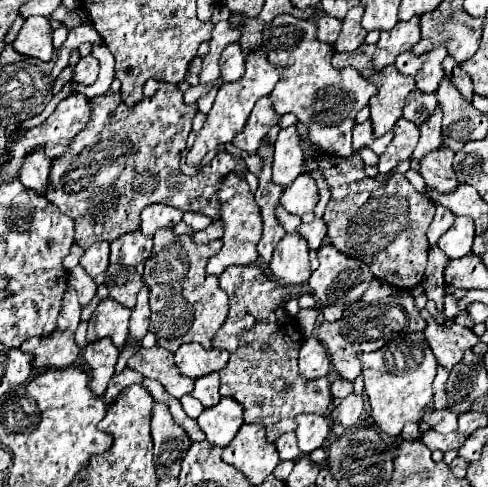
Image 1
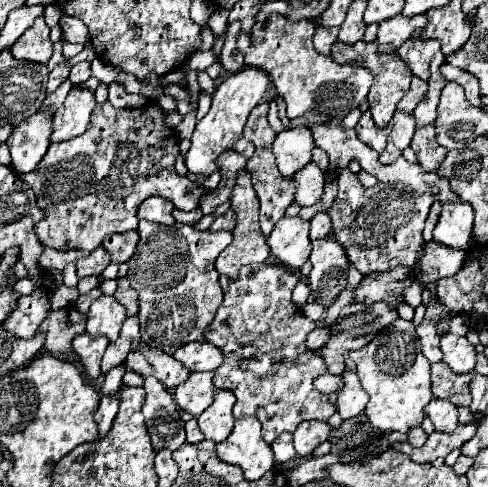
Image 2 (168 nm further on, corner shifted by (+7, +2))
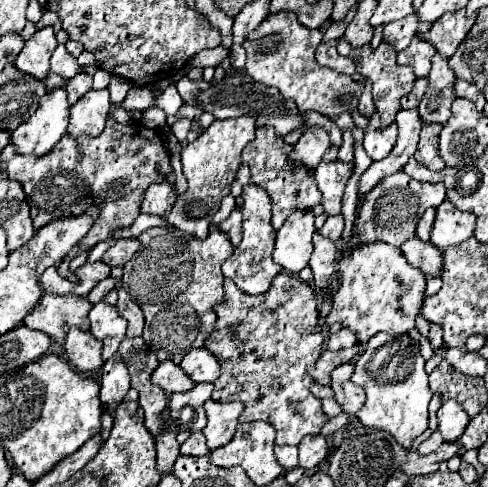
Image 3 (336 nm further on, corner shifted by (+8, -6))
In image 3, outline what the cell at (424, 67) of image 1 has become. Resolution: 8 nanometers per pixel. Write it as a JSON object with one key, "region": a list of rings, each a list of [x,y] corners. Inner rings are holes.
{"region":[[[412,38],[410,46],[398,52],[398,64],[412,66],[416,76],[428,76],[434,54],[436,54],[436,48],[430,42],[422,38]]]}

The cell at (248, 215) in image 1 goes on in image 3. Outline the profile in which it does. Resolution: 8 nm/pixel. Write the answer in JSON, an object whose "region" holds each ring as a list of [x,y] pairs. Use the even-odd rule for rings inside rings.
{"region":[[[254,184],[244,186],[242,198],[244,198],[244,210],[242,210],[244,238],[242,238],[240,246],[236,248],[236,252],[232,254],[232,258],[228,258],[224,262],[222,272],[226,278],[232,278],[242,292],[246,292],[246,294],[260,294],[262,292],[264,294],[272,286],[274,276],[282,272],[282,268],[272,262],[272,250],[274,250],[274,238],[276,238],[276,232],[272,230],[272,224],[270,224],[272,204],[270,204],[268,194]]]}

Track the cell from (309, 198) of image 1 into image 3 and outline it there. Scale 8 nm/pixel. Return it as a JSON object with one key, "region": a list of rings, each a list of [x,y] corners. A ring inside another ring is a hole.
{"region":[[[340,160],[320,162],[314,168],[314,178],[322,192],[322,206],[326,210],[326,216],[340,214],[342,210],[340,202],[342,202],[346,182],[350,180],[352,172],[354,172],[354,164],[346,164]]]}

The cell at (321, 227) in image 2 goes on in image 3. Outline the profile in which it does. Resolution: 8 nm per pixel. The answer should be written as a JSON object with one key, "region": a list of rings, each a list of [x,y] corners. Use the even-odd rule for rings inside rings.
{"region":[[[338,214],[338,216],[328,216],[326,224],[320,228],[320,232],[322,232],[326,238],[334,240],[334,242],[342,236],[342,230],[344,230],[344,218],[342,218],[342,214]]]}

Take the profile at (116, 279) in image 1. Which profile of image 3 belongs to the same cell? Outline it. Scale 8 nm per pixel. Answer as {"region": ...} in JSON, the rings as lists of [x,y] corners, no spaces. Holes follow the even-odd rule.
{"region":[[[124,288],[118,290],[118,296],[120,296],[120,298],[118,298],[116,308],[118,308],[120,316],[124,316],[124,318],[128,320],[128,332],[126,332],[126,336],[128,336],[128,338],[132,338],[132,336],[142,336],[144,314],[142,314],[140,306],[130,300],[130,296],[128,296],[128,292],[126,292]]]}

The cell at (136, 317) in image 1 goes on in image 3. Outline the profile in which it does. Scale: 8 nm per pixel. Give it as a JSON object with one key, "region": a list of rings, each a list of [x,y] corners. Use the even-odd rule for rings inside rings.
{"region":[[[112,356],[108,362],[102,366],[102,380],[100,380],[100,400],[106,406],[110,414],[114,414],[116,406],[122,402],[126,392],[130,390],[130,376],[120,360],[120,356]]]}

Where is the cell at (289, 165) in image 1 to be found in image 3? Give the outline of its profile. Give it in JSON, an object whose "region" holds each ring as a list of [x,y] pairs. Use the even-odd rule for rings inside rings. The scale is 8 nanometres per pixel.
{"region":[[[308,128],[300,140],[294,144],[294,152],[290,156],[292,162],[302,162],[308,168],[320,164],[324,152],[330,148],[330,134],[326,128]]]}

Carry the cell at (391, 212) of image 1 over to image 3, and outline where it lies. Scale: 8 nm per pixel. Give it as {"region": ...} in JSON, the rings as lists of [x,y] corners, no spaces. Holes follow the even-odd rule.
{"region":[[[404,170],[386,176],[384,180],[378,182],[378,186],[368,192],[362,208],[360,208],[360,218],[356,220],[356,228],[364,240],[384,240],[392,246],[400,246],[404,240],[414,238],[416,234],[416,224],[420,216],[424,214],[424,208],[428,206],[440,206],[442,200],[446,198],[446,188],[444,184],[432,184],[432,182],[418,182],[410,178]]]}

